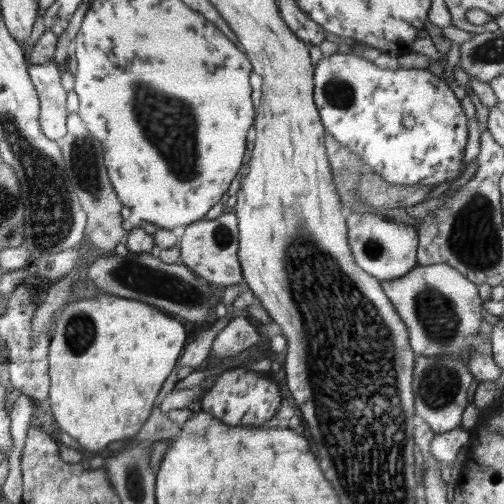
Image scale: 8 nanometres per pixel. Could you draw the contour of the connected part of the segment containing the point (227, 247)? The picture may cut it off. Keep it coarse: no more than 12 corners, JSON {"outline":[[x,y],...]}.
{"outline":[[236,213],[186,227],[181,264],[208,283],[243,281]]}

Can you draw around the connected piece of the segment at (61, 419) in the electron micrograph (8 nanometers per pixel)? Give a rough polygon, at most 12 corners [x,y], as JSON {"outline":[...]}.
{"outline":[[98,292],[52,322],[54,422],[87,458],[138,433],[186,344]]}

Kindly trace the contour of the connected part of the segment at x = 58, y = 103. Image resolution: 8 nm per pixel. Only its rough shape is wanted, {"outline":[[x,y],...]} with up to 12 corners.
{"outline":[[53,63],[28,65],[39,96],[41,129],[58,143],[69,115],[61,71]]}

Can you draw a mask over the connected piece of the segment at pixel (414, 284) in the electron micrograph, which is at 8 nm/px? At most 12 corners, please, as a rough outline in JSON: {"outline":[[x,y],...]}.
{"outline":[[417,264],[381,288],[415,355],[467,359],[479,332],[476,284]]}

